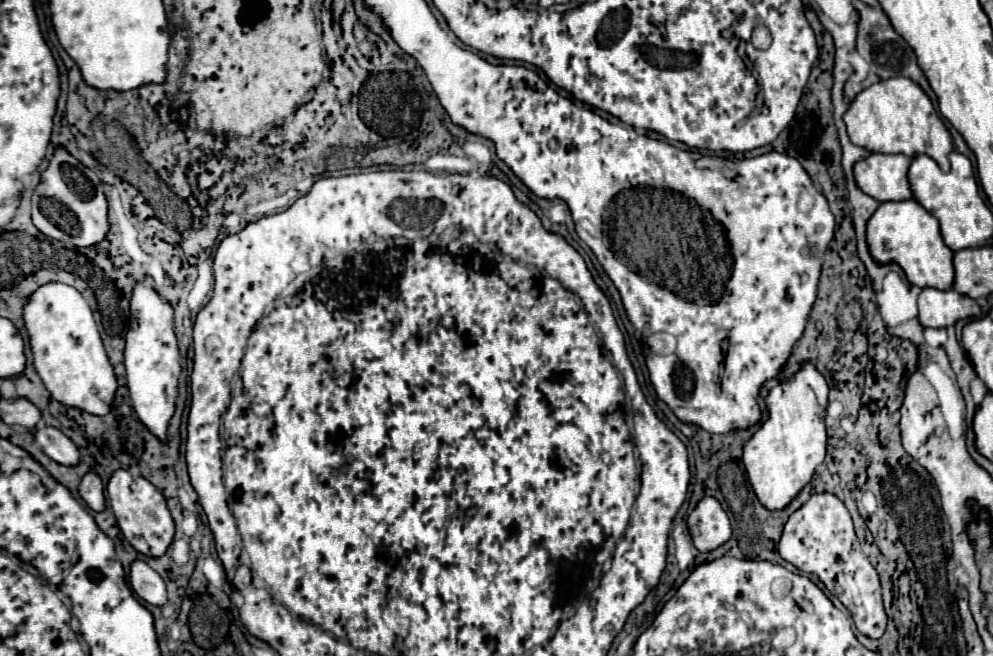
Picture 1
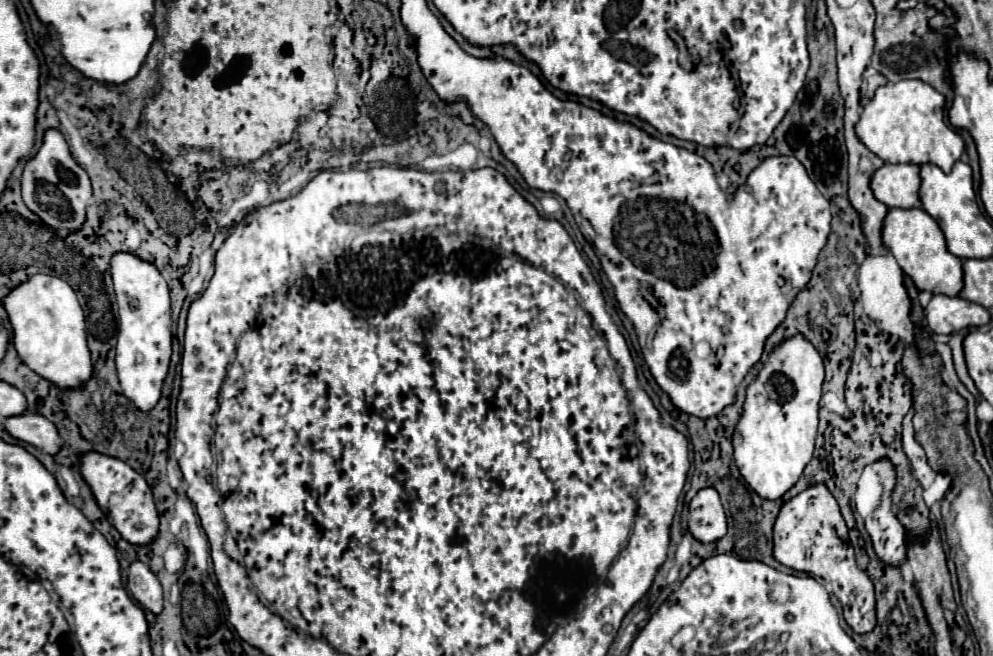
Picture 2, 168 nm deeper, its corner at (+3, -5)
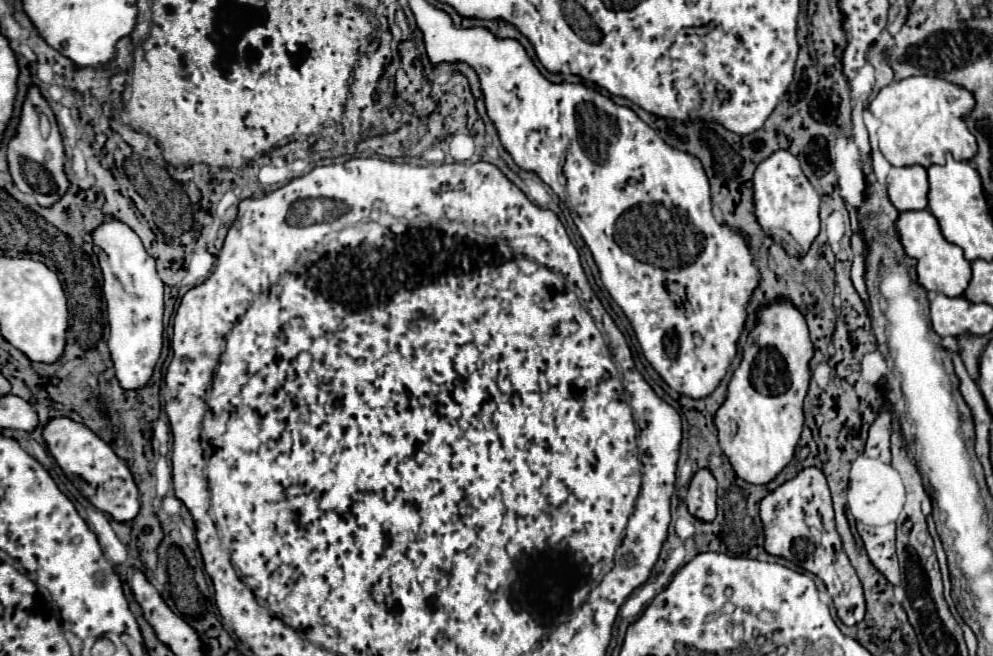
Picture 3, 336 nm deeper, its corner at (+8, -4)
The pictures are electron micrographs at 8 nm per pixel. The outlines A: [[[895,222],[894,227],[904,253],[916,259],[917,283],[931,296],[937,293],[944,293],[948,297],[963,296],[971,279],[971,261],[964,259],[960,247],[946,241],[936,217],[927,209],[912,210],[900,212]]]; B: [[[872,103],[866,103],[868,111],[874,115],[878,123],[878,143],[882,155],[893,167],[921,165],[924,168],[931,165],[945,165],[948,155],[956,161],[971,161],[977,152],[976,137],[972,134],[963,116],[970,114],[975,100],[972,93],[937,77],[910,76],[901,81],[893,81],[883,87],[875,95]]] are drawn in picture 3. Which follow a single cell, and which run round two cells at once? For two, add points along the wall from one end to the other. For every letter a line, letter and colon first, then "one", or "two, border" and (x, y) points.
A: one
B: one

